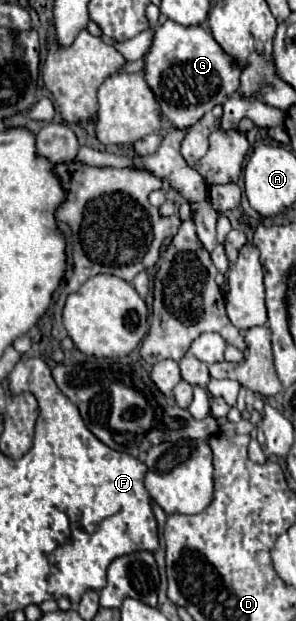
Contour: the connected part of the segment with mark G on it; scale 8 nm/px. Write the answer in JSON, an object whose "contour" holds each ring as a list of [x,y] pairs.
{"contour":[[[166,20],[154,32],[154,40],[144,62],[146,80],[158,98],[160,112],[176,128],[190,128],[216,104],[224,104],[240,86],[242,64],[236,64],[236,60],[220,48],[212,32],[202,26],[186,28]]]}

